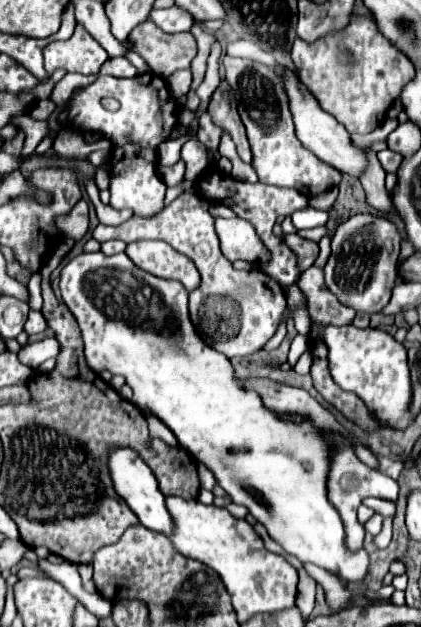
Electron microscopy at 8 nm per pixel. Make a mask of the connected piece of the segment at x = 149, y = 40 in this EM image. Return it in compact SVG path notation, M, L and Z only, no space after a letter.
M151 20L135 26L127 42L129 50L137 52L149 64L153 74L161 74L161 78L169 78L169 74L189 68L197 54L197 44L191 32L167 34Z

